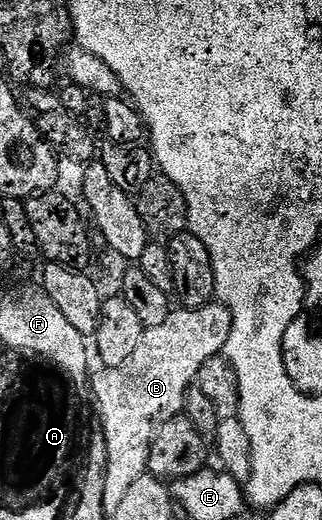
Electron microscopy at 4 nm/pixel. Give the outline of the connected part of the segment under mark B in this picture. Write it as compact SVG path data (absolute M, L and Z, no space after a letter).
M211 303L203 309L185 307L171 312L170 318L160 327L147 329L136 355L119 369L106 369L96 377L93 376L93 398L98 414L98 423L104 429L102 440L106 449L114 453L134 453L134 455L151 455L152 443L163 425L185 410L186 394L197 382L200 371L212 358L225 350L230 335L232 314L225 305Z

